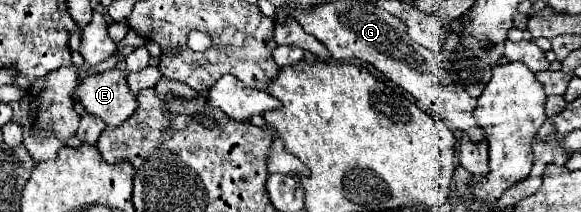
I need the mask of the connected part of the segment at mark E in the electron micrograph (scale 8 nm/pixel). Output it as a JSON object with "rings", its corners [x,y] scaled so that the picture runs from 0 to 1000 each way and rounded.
{"rings":[[[194,321],[174,349],[157,349],[133,406],[133,443],[153,538],[170,547],[181,585],[191,585],[191,594],[208,585],[236,519],[236,462],[225,443],[222,396],[219,396],[219,330]]]}

